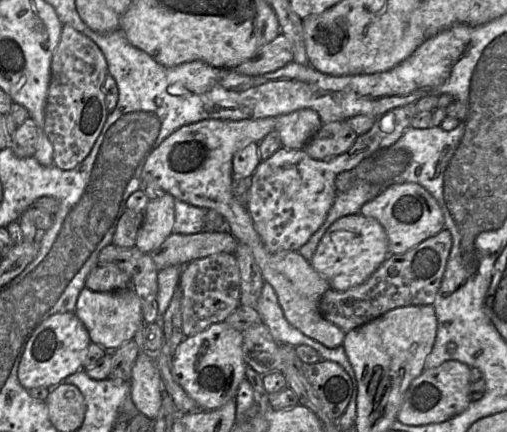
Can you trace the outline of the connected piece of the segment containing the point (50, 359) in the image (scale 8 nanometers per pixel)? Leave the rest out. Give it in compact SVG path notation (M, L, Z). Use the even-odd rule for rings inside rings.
M75 312L57 313L44 320L27 341L18 367L18 380L27 390L55 387L78 372L91 343L89 333Z

